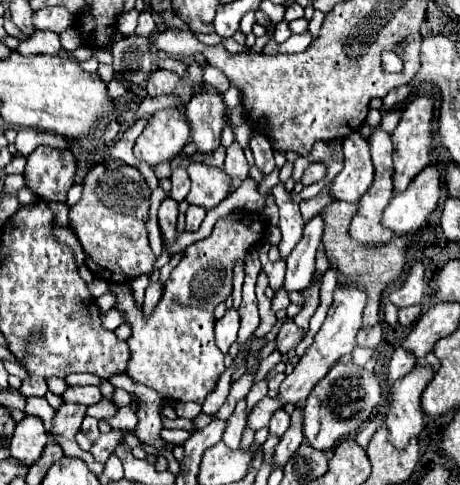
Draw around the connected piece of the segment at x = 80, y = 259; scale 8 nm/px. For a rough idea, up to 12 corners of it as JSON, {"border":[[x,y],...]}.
{"border":[[52,226],[56,240],[72,248],[76,264],[84,266],[84,250],[70,228]]}

